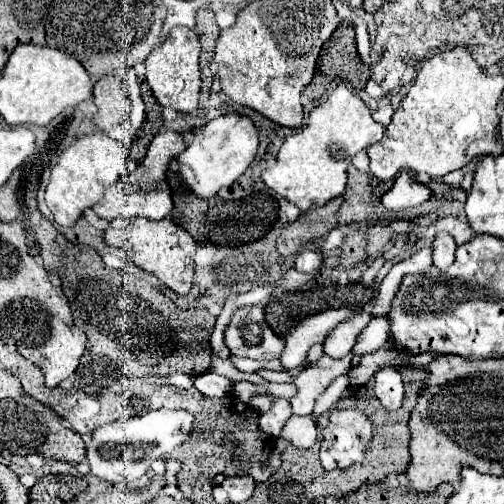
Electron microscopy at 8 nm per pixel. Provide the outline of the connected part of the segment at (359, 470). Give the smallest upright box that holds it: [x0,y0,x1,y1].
[310,372,424,502]

